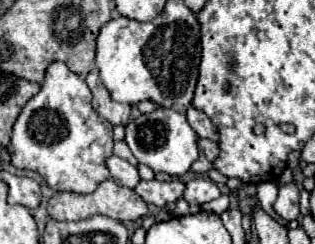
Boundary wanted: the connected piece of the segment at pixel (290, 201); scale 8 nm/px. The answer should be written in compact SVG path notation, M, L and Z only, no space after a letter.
M295 184L279 186L279 196L273 204L273 210L287 222L299 218L299 190Z

